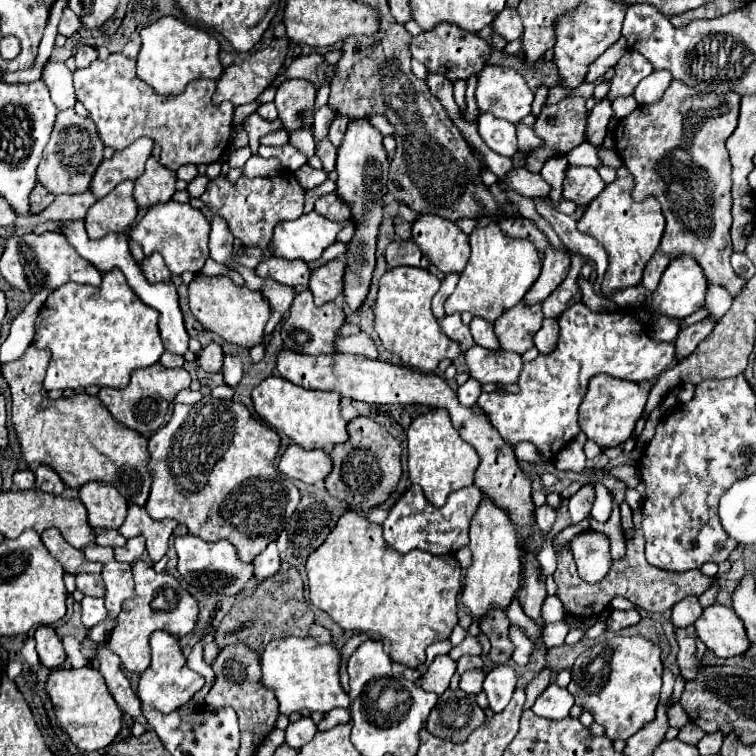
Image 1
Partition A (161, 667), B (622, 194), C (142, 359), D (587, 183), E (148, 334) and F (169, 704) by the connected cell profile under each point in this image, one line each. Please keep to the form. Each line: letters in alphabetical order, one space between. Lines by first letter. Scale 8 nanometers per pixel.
A F
B
C E
D

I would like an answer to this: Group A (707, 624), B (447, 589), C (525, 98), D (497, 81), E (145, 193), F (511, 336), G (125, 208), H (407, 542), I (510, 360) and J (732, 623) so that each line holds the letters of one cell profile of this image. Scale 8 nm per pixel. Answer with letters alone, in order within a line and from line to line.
A J
B
C D
E
F
G
H
I

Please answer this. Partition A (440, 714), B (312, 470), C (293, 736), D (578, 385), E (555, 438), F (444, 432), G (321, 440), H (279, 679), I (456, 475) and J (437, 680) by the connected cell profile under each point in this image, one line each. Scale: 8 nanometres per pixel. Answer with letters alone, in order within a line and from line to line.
A
B
C
D E
F I
G
H
J

